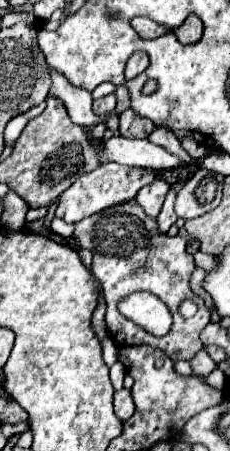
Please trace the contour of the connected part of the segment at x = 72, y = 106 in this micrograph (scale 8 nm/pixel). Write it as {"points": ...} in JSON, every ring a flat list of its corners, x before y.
{"points":[[51,70,51,78,53,78,53,84,51,84,51,94,57,94,57,98,63,100,67,112,69,112,69,118,83,126,83,128,91,128,95,124,107,124,109,116,111,114,105,114,105,116,99,116,93,112,91,108,91,92,83,90,83,88,75,88,67,78,63,78,61,74,57,74,55,70]]}

